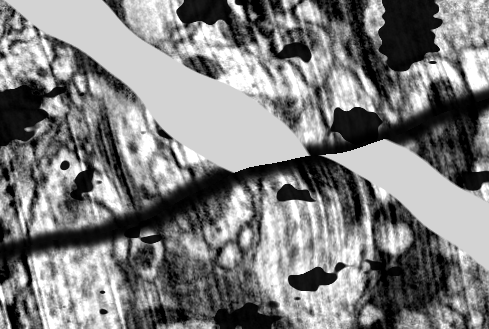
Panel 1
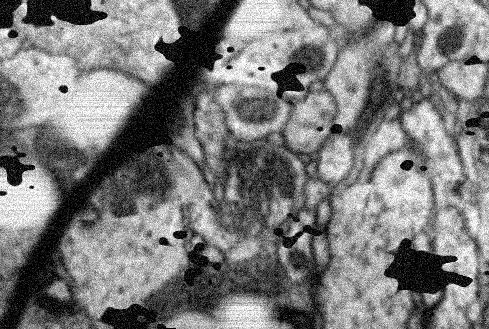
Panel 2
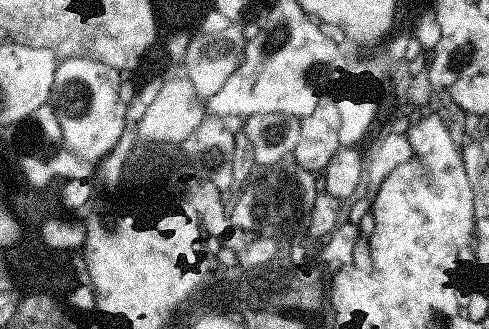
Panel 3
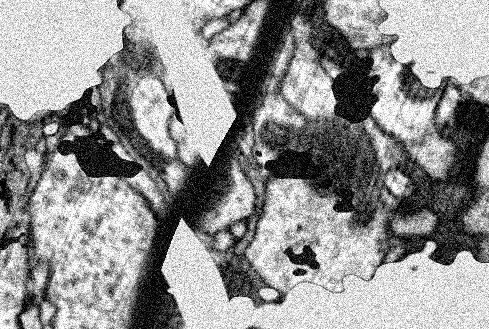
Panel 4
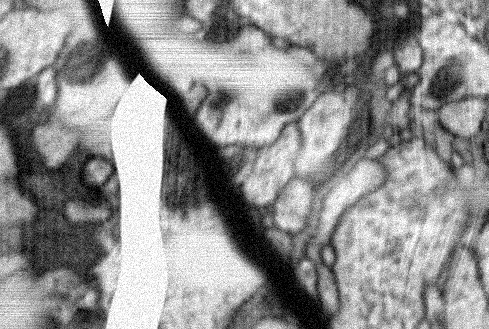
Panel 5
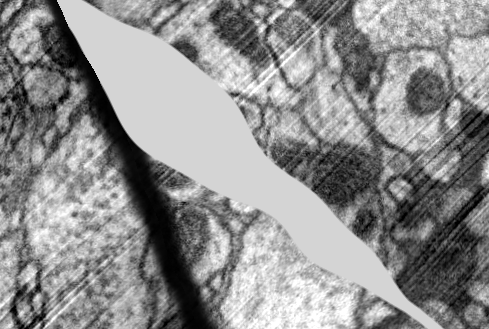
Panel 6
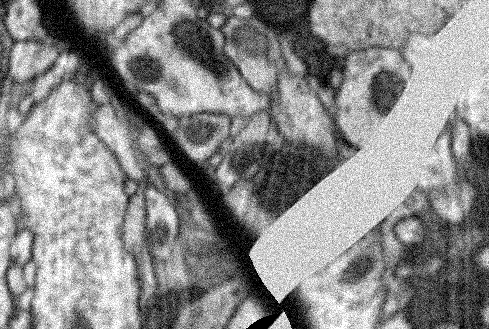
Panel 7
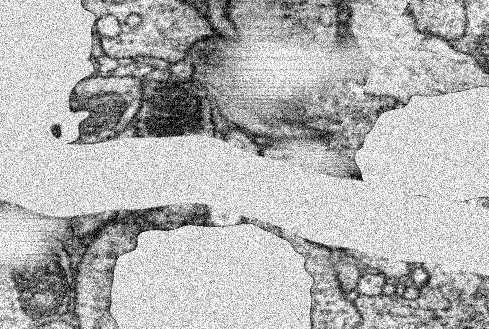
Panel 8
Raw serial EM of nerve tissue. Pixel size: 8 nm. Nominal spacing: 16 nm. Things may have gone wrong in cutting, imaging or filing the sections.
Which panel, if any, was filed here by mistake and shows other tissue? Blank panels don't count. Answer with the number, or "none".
8

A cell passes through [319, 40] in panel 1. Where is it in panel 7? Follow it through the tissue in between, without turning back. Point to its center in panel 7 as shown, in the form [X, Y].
[255, 51]

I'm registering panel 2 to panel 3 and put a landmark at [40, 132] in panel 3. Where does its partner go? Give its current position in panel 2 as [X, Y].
[63, 140]

